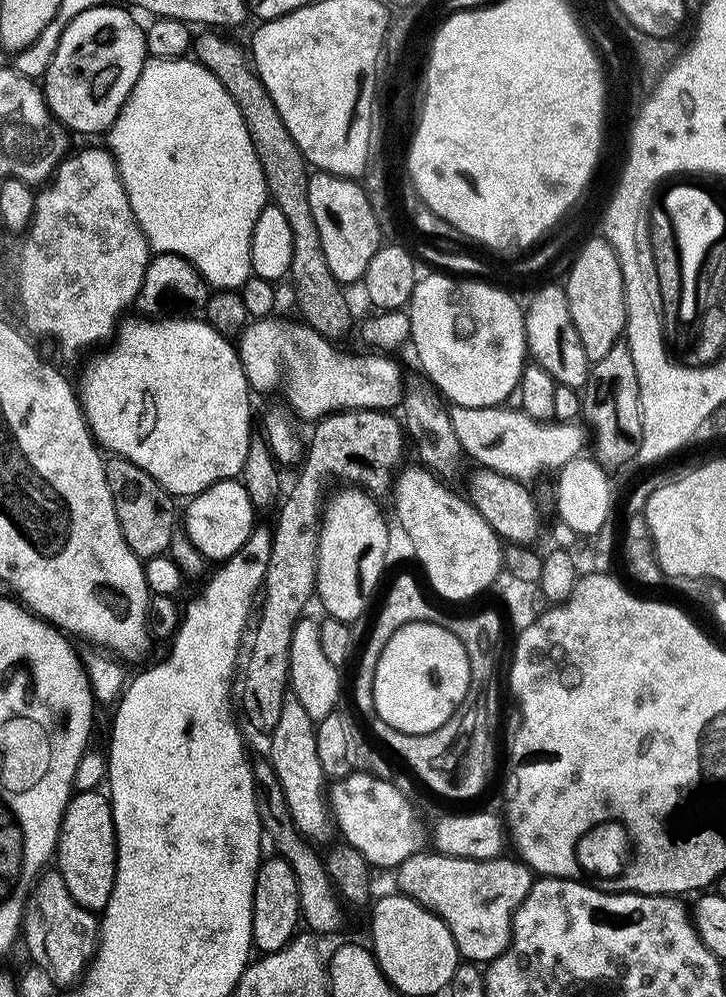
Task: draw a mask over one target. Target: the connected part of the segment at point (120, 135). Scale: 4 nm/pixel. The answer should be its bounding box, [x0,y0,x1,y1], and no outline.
[107,59,270,289]

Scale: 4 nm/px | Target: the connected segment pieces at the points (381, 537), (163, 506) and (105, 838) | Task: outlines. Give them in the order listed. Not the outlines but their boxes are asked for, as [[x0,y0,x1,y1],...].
[[316,486,392,622],[104,458,178,562],[55,792,118,914]]

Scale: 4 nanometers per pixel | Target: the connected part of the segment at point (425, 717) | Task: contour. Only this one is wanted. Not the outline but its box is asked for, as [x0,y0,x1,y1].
[371,624,471,736]

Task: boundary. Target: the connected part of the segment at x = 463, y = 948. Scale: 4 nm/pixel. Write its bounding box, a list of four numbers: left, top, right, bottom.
[399,850,534,964]

